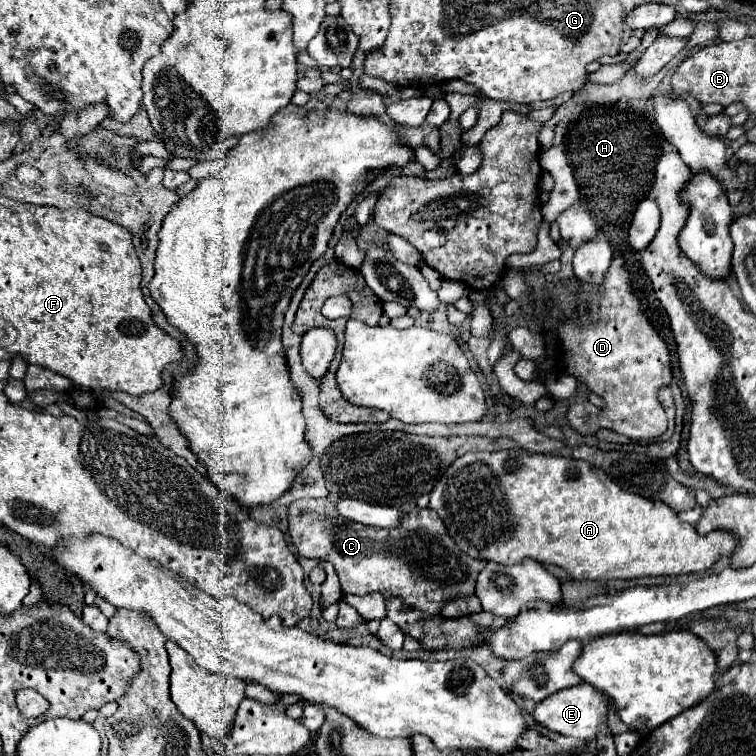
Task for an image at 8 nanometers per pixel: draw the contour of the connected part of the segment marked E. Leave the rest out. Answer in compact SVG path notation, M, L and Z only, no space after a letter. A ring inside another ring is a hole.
M588 683L574 685L570 689L562 689L554 693L554 697L546 697L546 701L536 703L532 717L538 725L556 731L566 737L576 737L576 739L586 739L598 731L598 725L606 719L606 697L594 689Z

